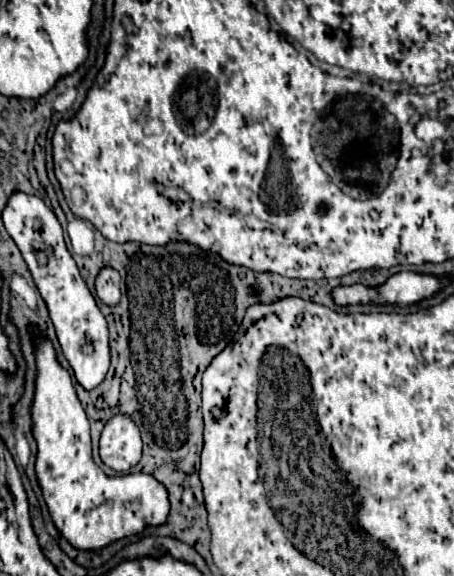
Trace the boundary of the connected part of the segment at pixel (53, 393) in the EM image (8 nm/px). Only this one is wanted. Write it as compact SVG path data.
M47 339L37 341L37 381L31 409L37 439L37 479L59 533L75 549L99 551L115 539L135 535L147 525L161 525L169 513L165 487L147 473L107 477L91 457L89 421L77 399L69 373L57 363Z

